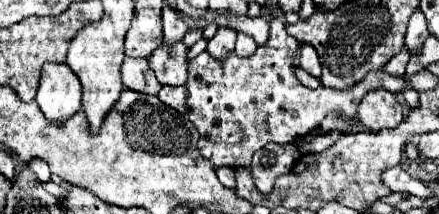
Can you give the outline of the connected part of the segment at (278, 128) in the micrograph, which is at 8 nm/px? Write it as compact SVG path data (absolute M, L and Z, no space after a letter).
M274 18L270 22L270 40L268 40L268 44L260 46L254 52L254 56L238 58L234 52L230 52L226 62L218 64L204 50L202 54L198 54L190 62L190 74L188 74L186 86L178 86L178 88L164 86L158 94L158 98L166 106L172 106L174 110L178 110L184 118L188 118L198 128L198 132L200 132L198 150L204 158L212 160L216 164L216 168L220 168L220 166L244 168L244 166L250 166L250 160L252 160L256 150L264 148L268 142L288 144L288 142L296 142L296 140L304 138L306 134L310 134L312 130L316 130L320 126L320 122L324 120L324 116L328 112L338 112L338 114L344 114L344 116L354 114L356 106L360 104L360 100L370 90L382 88L382 90L388 90L392 94L398 94L398 92L406 90L404 76L396 78L396 76L390 76L386 70L368 72L366 78L350 90L330 90L330 88L324 88L324 86L316 88L316 90L310 90L310 88L302 86L294 76L294 58L296 58L296 54L298 54L298 40L286 32L286 26L280 18Z

